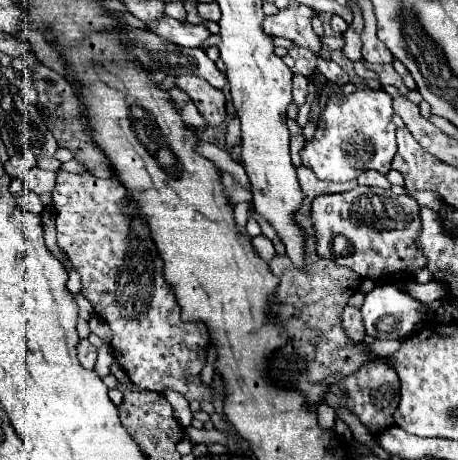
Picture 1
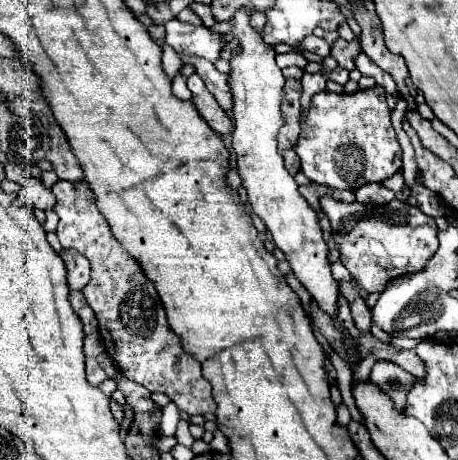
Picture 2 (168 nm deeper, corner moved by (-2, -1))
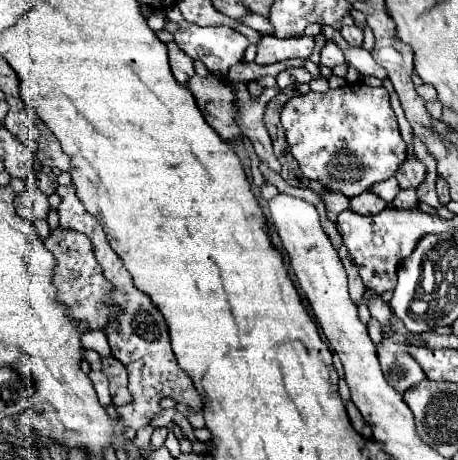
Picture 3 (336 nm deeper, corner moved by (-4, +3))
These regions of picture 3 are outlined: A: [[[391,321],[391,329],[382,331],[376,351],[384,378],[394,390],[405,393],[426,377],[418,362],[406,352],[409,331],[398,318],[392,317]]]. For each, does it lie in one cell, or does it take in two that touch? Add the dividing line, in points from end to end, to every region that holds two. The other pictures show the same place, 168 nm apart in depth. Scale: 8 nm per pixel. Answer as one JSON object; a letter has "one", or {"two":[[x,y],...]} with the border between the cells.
{"A":"one"}

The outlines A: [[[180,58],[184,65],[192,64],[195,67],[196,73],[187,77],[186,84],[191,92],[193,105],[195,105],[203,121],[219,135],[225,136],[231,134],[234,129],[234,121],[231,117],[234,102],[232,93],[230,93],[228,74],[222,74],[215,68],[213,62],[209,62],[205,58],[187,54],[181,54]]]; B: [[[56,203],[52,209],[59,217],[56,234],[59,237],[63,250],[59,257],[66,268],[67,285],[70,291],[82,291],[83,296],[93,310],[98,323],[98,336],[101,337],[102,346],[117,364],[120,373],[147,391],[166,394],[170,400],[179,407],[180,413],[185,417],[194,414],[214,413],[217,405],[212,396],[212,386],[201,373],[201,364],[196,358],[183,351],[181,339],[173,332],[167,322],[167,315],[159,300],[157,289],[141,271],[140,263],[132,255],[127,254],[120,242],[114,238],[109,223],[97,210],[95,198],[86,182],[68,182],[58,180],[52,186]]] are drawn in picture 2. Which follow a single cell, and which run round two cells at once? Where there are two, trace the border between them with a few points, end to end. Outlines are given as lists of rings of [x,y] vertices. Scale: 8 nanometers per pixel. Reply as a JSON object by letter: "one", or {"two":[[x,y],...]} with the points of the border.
{"A":{"two":[[196,72],[214,100],[230,114]]},"B":{"two":[[63,249],[77,249],[89,262],[90,277],[82,290]]}}

